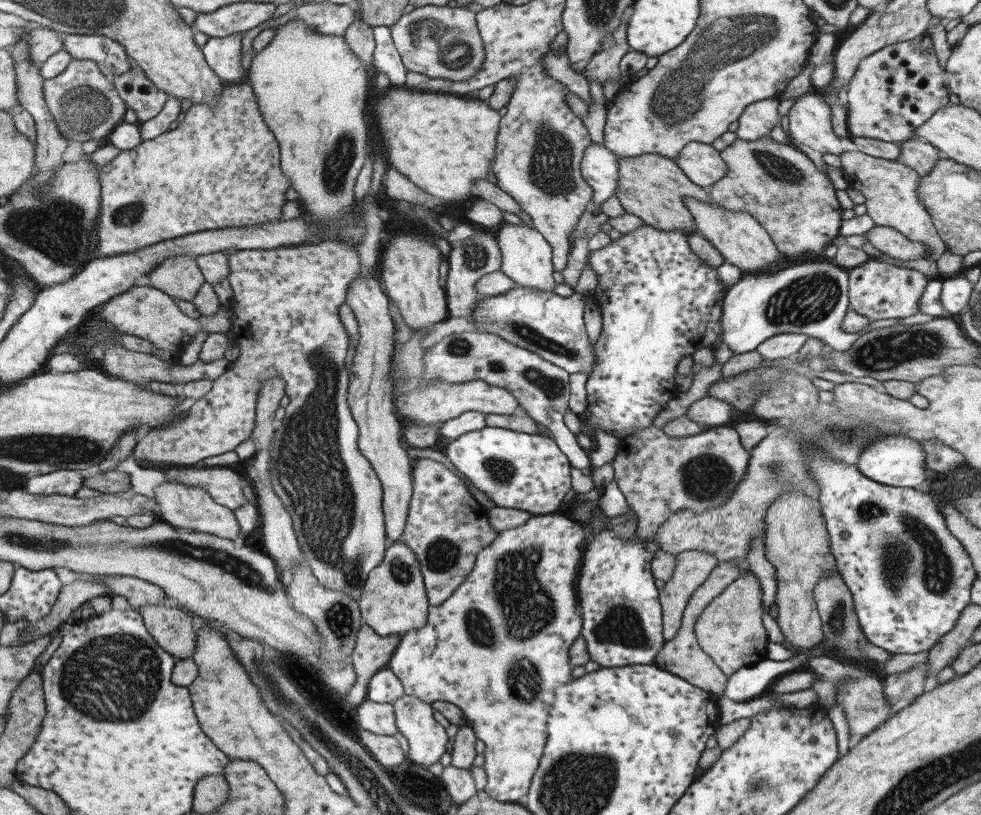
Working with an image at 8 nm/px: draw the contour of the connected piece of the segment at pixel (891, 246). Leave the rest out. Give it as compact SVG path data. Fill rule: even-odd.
M874 225L866 235L873 248L901 261L924 258L924 252L929 249L922 242L913 242L898 230L889 227Z

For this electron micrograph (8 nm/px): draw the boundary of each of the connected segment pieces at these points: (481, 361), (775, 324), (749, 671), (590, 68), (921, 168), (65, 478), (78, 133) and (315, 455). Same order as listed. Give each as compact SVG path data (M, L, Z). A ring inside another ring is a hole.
M455 332L426 349L420 387L433 381L462 383L468 380L483 381L512 394L521 413L548 430L553 443L567 458L570 467L579 470L590 467L590 460L578 446L576 436L563 423L563 414L567 412L570 395L568 372L543 360L534 352L487 333Z
M829 259L798 260L795 263L785 262L771 272L762 272L741 275L739 280L730 286L724 294L720 316L720 331L723 344L733 351L733 354L749 352L770 336L783 333L804 334L819 339L827 348L845 352L854 340L873 329L881 329L897 324L900 318L883 318L883 320L870 321L859 332L843 332L840 324L848 306L848 271L834 264Z
M793 653L789 660L776 661L766 658L752 665L742 666L726 677L724 691L716 699L727 698L733 702L744 703L759 698L768 692L769 686L776 678L788 674L797 666L805 666L805 664L805 655Z
M626 17L621 20L621 24L612 32L614 46L601 50L586 64L582 76L588 81L597 81L603 85L607 81L628 84L630 76L619 74L618 64L621 57L630 51L630 46L626 43Z
M919 138L907 139L897 145L899 154L895 160L914 170L920 177L925 176L936 160L943 157L934 146Z
M69 470L30 475L23 491L29 495L72 496L83 484L82 476Z
M72 58L57 76L43 80L41 96L56 123L57 131L67 132L71 139L81 143L90 137L96 141L103 140L123 120L127 109L123 99L114 90L110 77L101 74L99 67L90 60Z
M323 239L321 242L311 245L302 243L292 246L279 246L271 250L256 248L255 250L237 250L235 254L228 254L227 251L219 251L196 256L194 261L203 275L204 282L212 285L223 280L223 278L227 278L231 286L233 296L227 303L232 317L229 331L236 338L237 356L221 376L212 380L209 392L206 392L201 398L196 399L196 402L184 411L184 417L179 417L179 420L175 420L171 426L167 424L161 425L161 428L157 428L157 430L143 430L130 456L135 464L141 468L164 469L168 466L192 466L199 461L203 461L205 458L233 451L239 443L250 439L250 432L255 426L254 410L262 380L270 376L278 376L284 382L284 395L287 396L289 402L284 408L284 417L277 423L274 436L270 442L268 471L270 472L271 488L275 496L279 498L279 502L285 504L287 512L291 514L293 528L295 528L296 539L300 546L303 560L312 570L313 576L319 581L319 584L331 590L340 590L356 601L359 598L368 572L379 566L384 556L384 550L388 545L382 513L382 489L374 470L369 466L369 462L357 452L357 425L352 420L348 402L346 401L349 379L347 365L350 354L348 336L338 317L338 308L344 303L348 282L358 274L358 270L360 269L359 259L356 248L350 245L350 243L345 243L339 239Z

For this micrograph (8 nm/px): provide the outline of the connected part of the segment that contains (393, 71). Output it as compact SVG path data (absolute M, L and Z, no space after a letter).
M372 27L372 36L374 38L374 49L372 52L373 70L385 74L391 87L404 88L405 76L408 71L396 51L389 27Z

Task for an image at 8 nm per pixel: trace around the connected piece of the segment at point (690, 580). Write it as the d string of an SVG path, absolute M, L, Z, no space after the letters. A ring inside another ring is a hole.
M683 551L675 556L671 578L658 592L662 614L662 635L671 640L677 632L683 609L691 593L707 578L717 565L715 556L705 551Z

